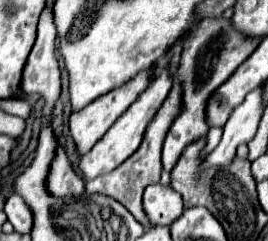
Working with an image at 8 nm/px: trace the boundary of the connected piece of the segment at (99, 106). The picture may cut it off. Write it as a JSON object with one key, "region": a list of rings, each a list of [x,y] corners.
{"region":[[[152,68],[140,72],[128,84],[112,90],[110,94],[106,94],[102,98],[96,98],[84,110],[74,112],[70,116],[68,128],[70,128],[70,136],[76,144],[78,156],[86,154],[108,132],[108,128],[118,120],[118,116],[138,98],[138,94],[144,92],[144,88],[152,80],[150,72],[152,72]]]}

